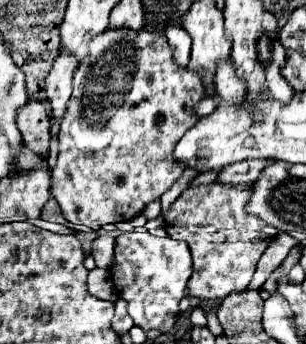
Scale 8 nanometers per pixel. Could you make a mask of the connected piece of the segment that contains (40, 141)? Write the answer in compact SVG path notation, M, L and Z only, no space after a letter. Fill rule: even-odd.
M28 99L28 103L18 109L16 123L24 143L44 157L44 151L50 147L50 115L44 105L36 99Z

